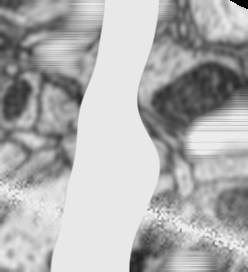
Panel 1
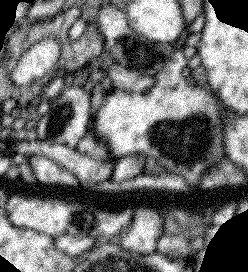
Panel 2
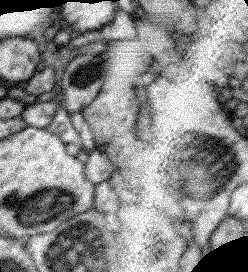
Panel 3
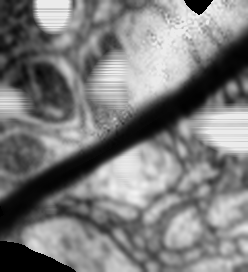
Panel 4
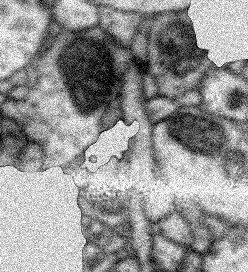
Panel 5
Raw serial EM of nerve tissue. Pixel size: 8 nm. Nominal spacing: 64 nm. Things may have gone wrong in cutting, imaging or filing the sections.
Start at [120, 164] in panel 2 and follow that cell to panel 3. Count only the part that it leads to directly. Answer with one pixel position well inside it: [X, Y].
[99, 167]

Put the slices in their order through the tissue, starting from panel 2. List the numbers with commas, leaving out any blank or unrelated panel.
2, 5, 1, 4, 3

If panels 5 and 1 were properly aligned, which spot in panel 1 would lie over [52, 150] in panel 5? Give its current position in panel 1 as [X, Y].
[83, 63]

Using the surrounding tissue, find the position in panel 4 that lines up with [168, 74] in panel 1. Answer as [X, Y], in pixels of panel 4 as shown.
[108, 172]

